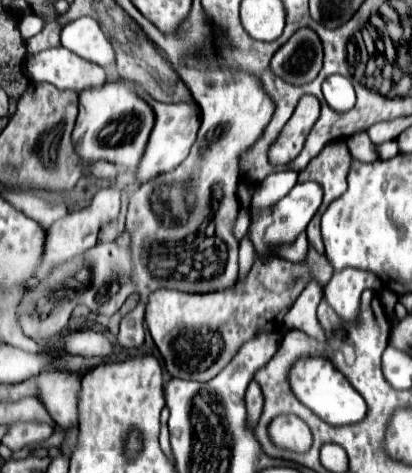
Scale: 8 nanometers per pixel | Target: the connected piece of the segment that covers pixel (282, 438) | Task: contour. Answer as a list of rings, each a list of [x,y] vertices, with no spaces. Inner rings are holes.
[[[277,416],[269,424],[269,434],[277,446],[293,452],[307,452],[311,446],[311,430],[297,416]]]

